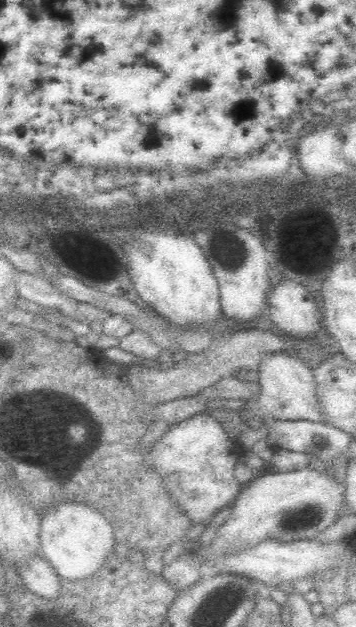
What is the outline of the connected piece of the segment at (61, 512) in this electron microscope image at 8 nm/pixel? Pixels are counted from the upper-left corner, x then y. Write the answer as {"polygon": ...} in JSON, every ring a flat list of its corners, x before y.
{"polygon":[[63,502,55,510,47,510,41,520,41,548,39,554,47,558,59,576,65,580,83,580,97,572,101,564,109,558,115,546,113,526,107,522,99,510,83,502]]}

